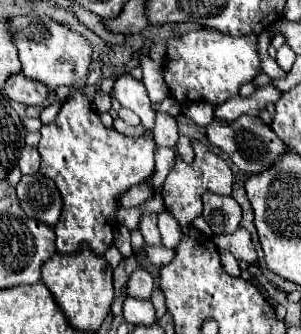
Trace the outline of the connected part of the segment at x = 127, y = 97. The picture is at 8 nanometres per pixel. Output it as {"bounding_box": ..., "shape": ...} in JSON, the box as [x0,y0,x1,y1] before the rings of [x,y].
{"bounding_box":[112,74,156,130],"shape":[[[120,74],[112,86],[112,98],[118,100],[124,108],[130,108],[132,112],[136,112],[142,120],[142,126],[146,130],[152,130],[154,128],[154,120],[156,120],[156,114],[154,114],[154,108],[152,108],[152,102],[144,90],[144,84],[136,78],[132,78],[130,74]]]}

